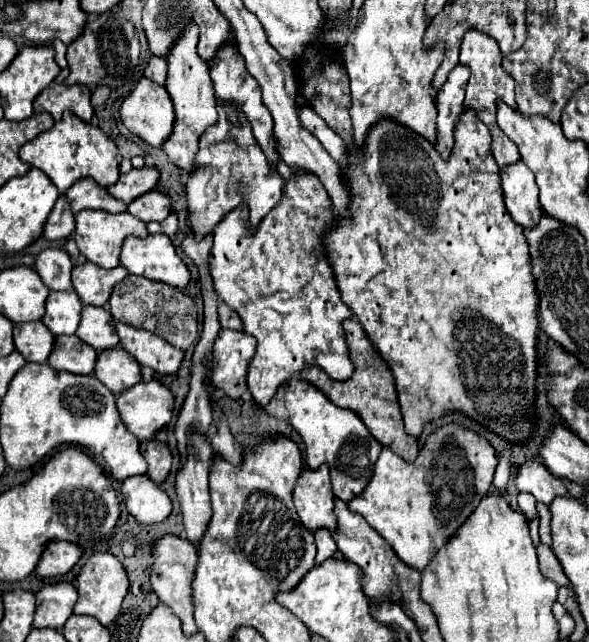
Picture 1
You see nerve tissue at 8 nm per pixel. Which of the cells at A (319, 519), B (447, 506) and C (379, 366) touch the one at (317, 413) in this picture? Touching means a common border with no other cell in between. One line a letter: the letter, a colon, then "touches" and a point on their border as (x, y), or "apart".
A: touches (329, 475)
B: touches (370, 478)
C: touches (343, 407)

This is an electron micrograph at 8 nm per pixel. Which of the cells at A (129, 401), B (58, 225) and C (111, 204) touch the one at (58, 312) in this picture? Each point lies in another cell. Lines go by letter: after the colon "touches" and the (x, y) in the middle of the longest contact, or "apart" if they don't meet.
A: apart
B: apart
C: apart

